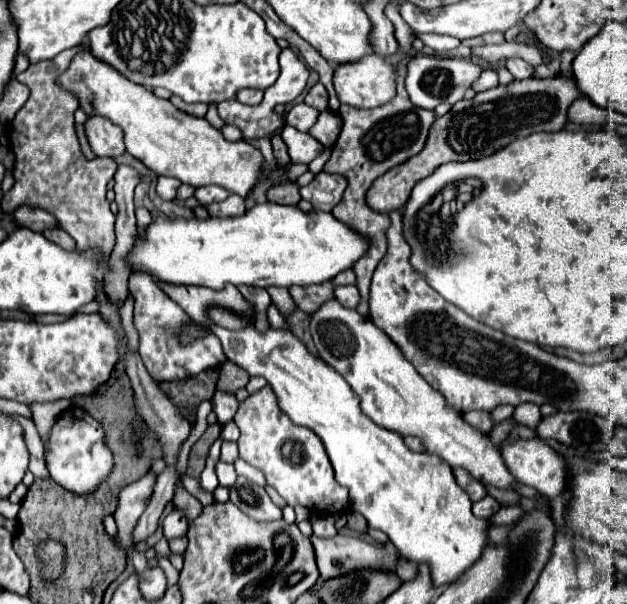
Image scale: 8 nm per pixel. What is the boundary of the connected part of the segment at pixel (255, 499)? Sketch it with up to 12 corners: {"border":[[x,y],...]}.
{"border":[[245,477],[231,501],[255,521],[281,519],[267,491]]}

